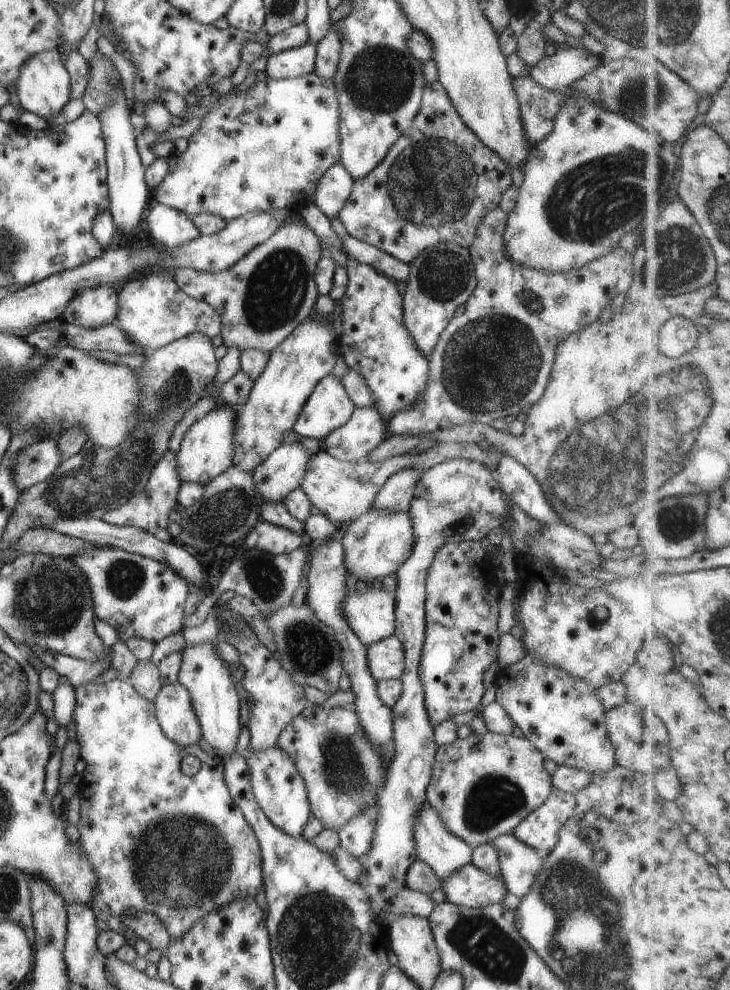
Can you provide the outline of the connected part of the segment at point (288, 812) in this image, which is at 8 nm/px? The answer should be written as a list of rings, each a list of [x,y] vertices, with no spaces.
[[[276,744],[258,753],[253,753],[249,748],[243,752],[242,756],[249,771],[251,788],[263,814],[282,833],[300,837],[302,826],[311,812],[303,779],[299,776],[294,762],[282,753]]]

